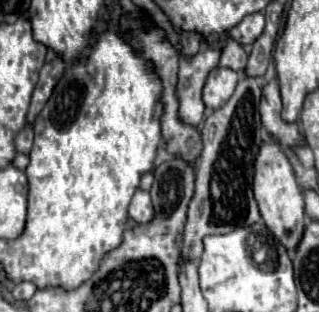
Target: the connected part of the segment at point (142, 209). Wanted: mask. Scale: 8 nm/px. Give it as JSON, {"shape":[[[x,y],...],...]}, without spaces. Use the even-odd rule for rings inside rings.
{"shape":[[[138,189],[130,201],[130,207],[128,207],[128,215],[130,219],[134,219],[136,223],[148,223],[154,215],[154,207],[152,207],[152,199],[146,191]]]}

